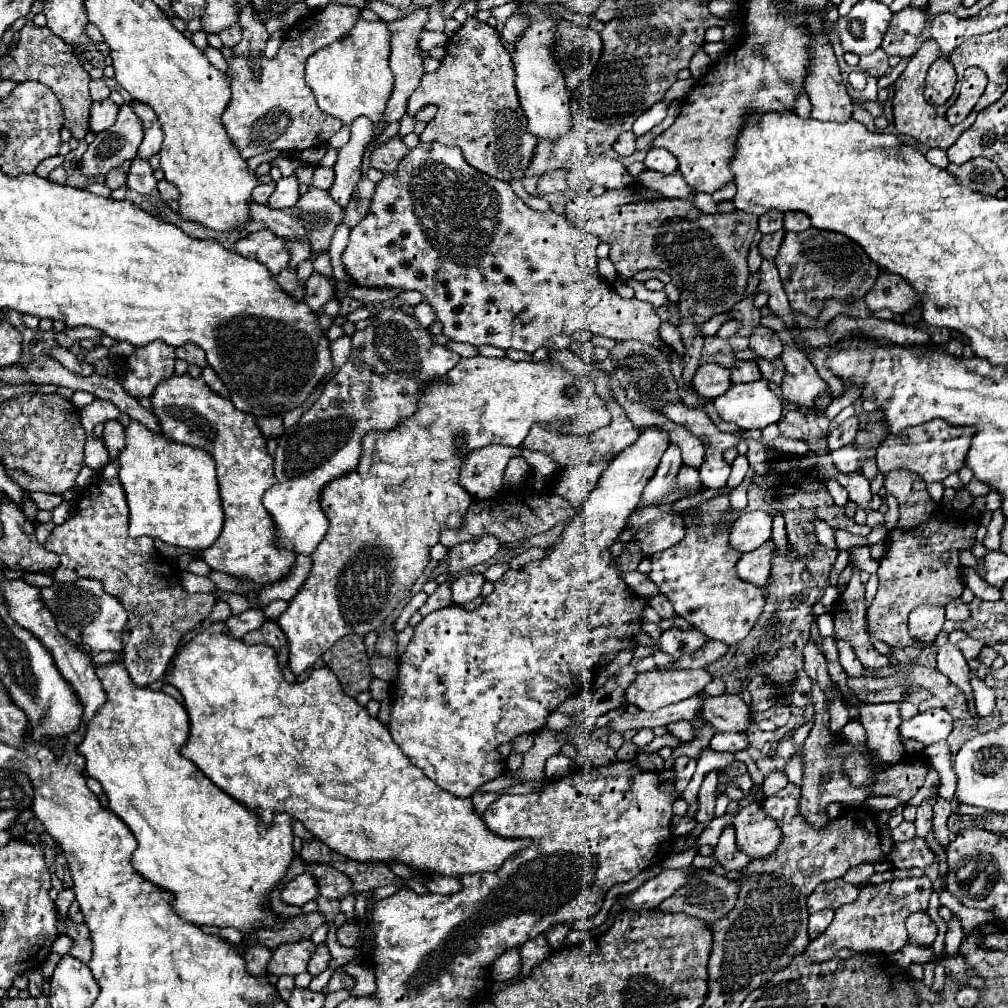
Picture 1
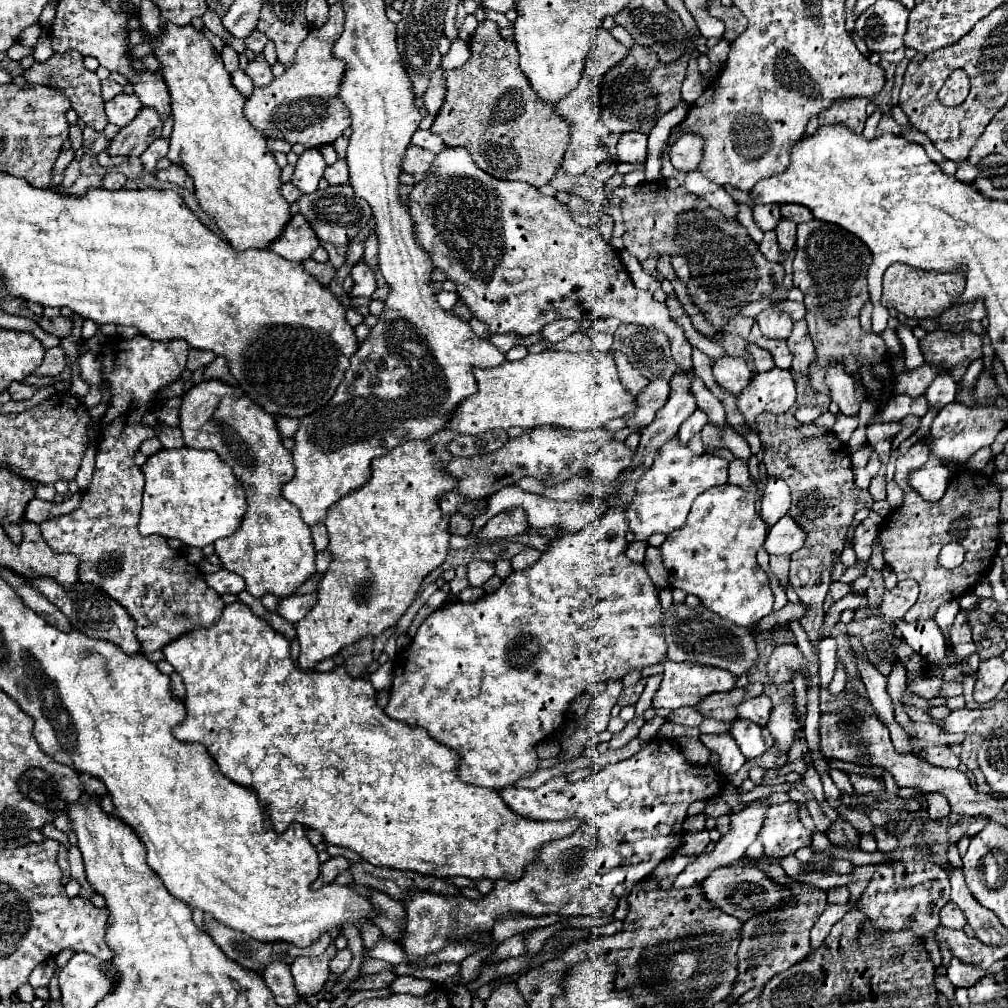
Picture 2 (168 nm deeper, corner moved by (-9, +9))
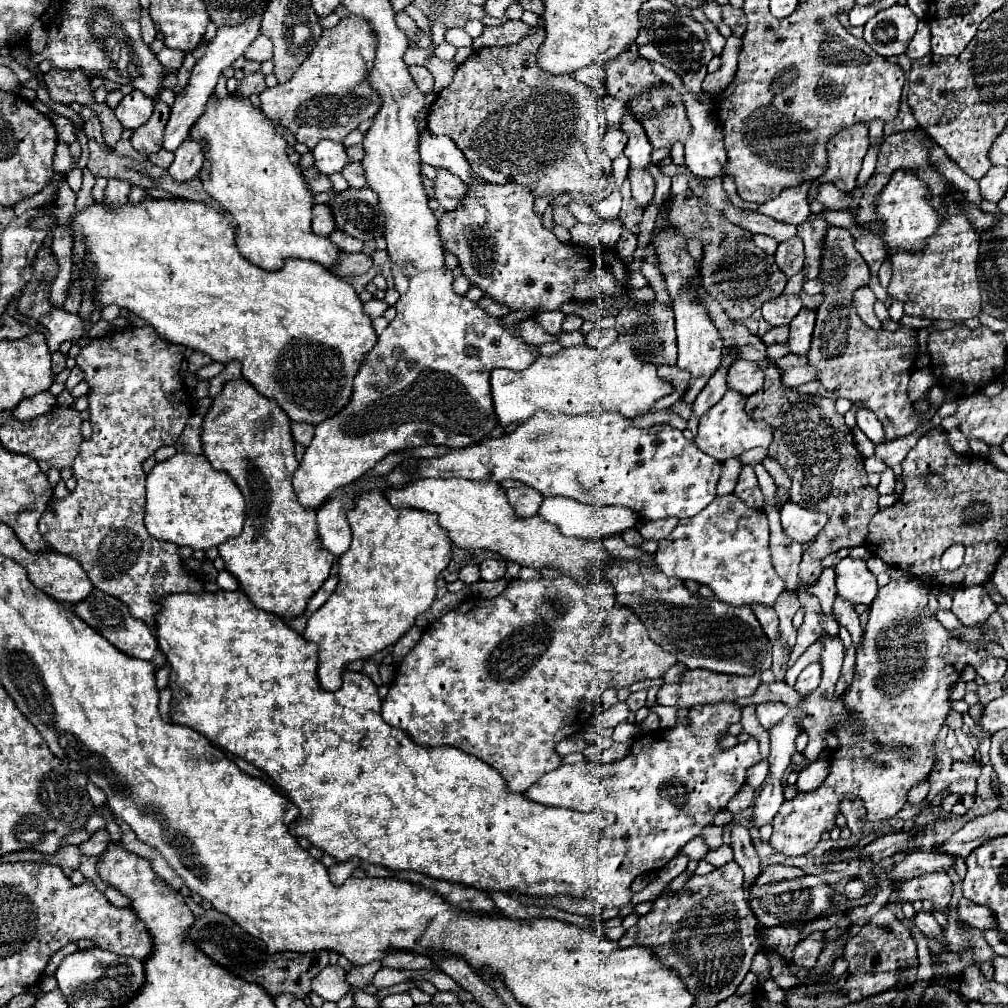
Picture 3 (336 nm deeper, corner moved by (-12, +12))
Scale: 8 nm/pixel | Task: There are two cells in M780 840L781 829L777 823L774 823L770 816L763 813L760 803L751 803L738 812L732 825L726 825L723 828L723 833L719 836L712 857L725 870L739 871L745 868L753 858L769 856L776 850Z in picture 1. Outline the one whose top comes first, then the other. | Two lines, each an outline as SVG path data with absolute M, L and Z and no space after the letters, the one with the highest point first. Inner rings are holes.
M760 803L744 806L733 820L737 849L750 858L762 858L774 852L781 840L781 829L763 813Z
M726 825L723 828L723 833L719 836L712 857L727 871L742 870L749 864L749 861L752 861L748 854L737 849L736 833L732 825Z

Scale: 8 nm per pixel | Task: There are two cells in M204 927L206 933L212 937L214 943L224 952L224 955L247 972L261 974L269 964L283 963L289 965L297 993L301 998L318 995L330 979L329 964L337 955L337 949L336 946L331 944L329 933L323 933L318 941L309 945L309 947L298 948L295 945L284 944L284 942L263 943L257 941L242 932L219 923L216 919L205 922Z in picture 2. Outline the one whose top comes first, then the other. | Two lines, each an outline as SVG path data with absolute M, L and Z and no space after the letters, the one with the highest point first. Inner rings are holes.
M216 919L205 922L204 927L206 933L212 937L214 943L218 945L219 949L224 952L224 955L226 955L228 959L234 961L234 964L243 967L247 972L256 972L258 974L261 974L269 964L283 963L290 966L298 957L316 957L322 955L322 953L326 952L328 946L331 945L329 933L323 933L318 941L309 945L309 947L298 948L295 945L284 944L284 942L263 943L262 941L257 941L242 932L235 931L219 923Z
M331 944L325 953L316 957L298 957L290 964L290 971L299 997L318 995L330 979L330 962L337 955Z

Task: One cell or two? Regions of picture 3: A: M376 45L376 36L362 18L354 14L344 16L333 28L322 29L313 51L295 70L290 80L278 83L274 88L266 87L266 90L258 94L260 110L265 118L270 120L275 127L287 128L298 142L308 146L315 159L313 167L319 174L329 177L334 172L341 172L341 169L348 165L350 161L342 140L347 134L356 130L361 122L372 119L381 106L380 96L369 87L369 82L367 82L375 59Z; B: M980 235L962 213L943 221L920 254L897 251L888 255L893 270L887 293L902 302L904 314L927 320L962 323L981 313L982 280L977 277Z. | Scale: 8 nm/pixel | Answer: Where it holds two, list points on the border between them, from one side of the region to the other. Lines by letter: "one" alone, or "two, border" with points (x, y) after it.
A: two, border (341, 143), (323, 138), (312, 150)
B: one

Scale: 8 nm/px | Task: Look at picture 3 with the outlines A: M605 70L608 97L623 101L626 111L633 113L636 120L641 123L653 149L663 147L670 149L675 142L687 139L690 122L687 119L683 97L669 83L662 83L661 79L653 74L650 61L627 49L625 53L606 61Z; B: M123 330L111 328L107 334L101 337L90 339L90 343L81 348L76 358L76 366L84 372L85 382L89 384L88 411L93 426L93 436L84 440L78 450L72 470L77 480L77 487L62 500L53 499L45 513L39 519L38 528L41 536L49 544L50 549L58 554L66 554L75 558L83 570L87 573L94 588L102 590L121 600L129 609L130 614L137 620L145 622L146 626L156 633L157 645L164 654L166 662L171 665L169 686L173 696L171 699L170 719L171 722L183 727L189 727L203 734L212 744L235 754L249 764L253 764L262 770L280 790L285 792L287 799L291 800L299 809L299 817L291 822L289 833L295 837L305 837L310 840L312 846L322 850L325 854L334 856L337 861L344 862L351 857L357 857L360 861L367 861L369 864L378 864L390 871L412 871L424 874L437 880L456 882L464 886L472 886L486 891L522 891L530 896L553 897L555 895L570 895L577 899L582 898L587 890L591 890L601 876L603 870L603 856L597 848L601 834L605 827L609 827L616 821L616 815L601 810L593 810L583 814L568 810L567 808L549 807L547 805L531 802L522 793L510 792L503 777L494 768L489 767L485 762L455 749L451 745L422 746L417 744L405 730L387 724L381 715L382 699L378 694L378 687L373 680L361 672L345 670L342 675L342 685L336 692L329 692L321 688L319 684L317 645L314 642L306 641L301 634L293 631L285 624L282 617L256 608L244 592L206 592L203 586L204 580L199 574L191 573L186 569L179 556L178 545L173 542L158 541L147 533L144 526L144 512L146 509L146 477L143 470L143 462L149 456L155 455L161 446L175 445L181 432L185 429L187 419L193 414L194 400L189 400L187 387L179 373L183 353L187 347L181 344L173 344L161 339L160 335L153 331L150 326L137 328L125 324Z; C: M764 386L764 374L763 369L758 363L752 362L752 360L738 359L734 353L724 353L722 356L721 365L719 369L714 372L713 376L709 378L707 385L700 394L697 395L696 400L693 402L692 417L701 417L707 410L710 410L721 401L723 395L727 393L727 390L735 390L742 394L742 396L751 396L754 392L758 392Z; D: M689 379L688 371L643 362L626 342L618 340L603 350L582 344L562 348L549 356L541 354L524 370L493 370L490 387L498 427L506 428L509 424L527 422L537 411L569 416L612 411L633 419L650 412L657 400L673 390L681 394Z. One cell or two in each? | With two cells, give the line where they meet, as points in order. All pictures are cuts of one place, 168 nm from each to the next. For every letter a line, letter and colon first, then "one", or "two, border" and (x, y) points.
A: two, border (661, 83), (645, 88), (623, 102)
B: two, border (204, 591), (200, 593), (178, 592), (168, 594), (163, 599), (154, 618), (156, 632)
C: two, border (736, 357), (725, 372), (725, 383), (729, 389)
D: two, border (658, 367), (656, 369), (657, 374), (673, 389)

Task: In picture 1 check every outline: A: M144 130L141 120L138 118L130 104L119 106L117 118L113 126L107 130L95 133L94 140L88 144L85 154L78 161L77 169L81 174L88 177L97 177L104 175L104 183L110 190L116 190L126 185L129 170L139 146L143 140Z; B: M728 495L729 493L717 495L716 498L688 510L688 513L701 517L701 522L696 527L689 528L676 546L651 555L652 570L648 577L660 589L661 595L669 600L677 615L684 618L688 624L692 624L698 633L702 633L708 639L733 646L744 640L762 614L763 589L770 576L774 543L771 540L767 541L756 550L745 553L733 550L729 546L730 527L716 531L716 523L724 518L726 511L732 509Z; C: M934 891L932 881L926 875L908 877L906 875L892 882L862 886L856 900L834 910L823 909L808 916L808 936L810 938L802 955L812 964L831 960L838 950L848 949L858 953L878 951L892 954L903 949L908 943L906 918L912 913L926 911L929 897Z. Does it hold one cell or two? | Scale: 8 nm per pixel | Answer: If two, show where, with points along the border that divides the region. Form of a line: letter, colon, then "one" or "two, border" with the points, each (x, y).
A: two, border (131, 161), (129, 159), (123, 161), (104, 175)
B: two, border (741, 552), (734, 565), (736, 575), (747, 582), (753, 583), (762, 590)
C: two, border (834, 911), (828, 926), (810, 939)

